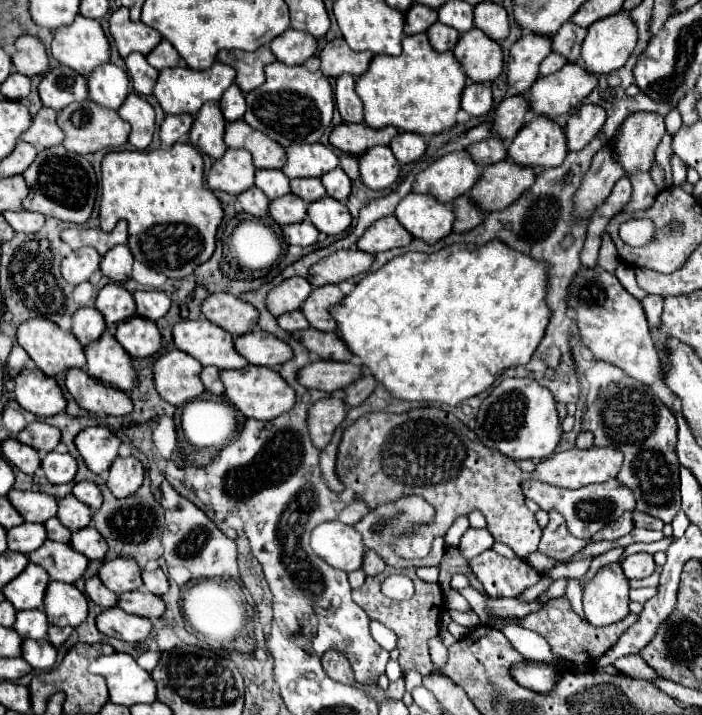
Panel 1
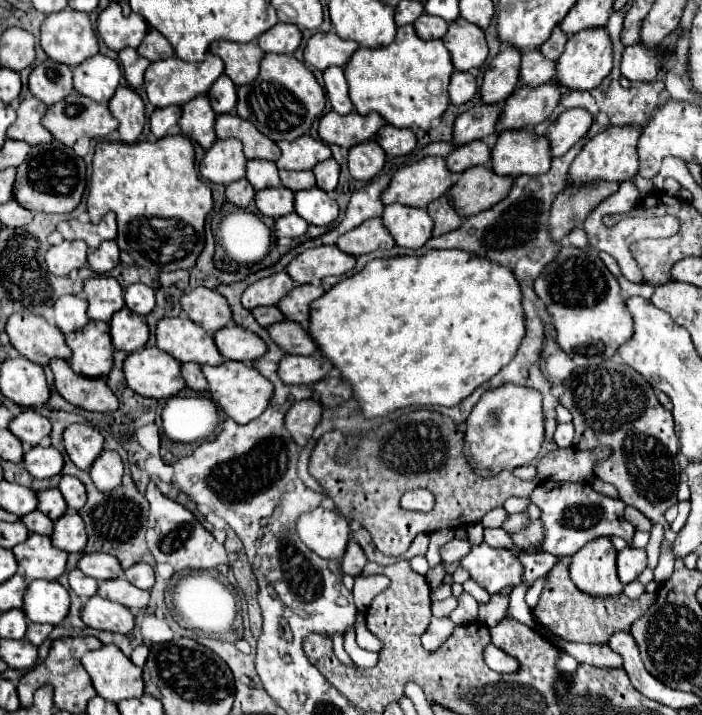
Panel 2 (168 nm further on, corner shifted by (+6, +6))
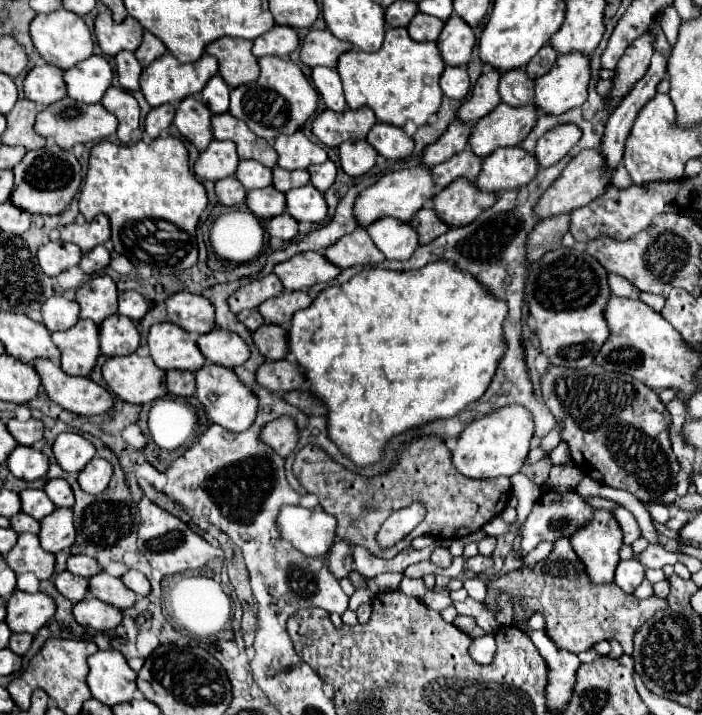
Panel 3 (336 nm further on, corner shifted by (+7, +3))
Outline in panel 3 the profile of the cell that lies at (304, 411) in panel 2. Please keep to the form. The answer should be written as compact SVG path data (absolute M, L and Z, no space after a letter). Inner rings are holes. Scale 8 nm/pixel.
M281 416L263 428L261 440L265 444L273 446L273 450L277 450L277 454L287 458L297 448L299 428L291 416Z

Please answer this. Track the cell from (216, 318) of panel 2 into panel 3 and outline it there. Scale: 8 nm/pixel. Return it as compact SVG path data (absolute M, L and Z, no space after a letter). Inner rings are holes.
M177 292L167 298L169 320L177 326L183 326L195 336L203 336L209 330L215 330L215 306L199 294Z

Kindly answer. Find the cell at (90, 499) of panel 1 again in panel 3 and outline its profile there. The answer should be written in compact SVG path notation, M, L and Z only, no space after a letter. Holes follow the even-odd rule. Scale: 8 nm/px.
M61 478L49 480L43 490L47 492L47 496L53 500L53 504L57 508L73 508L75 506L75 496L73 496L73 490L67 480L61 480Z

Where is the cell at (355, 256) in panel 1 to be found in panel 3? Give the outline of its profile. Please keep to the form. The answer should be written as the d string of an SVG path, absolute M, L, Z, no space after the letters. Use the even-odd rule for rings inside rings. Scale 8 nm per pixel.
M301 252L277 264L273 272L283 282L285 290L307 290L317 282L331 282L341 274L341 268L331 264L319 252Z

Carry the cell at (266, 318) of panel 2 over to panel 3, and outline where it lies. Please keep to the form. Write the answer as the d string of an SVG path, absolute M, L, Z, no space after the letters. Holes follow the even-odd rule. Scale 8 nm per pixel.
M243 310L237 314L237 318L249 328L249 330L257 330L259 326L265 324L265 318L261 314L257 314L257 310Z

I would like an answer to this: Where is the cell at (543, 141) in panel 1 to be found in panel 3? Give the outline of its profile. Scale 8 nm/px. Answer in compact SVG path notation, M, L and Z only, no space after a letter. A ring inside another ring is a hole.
M521 146L499 148L483 160L477 186L487 192L503 192L529 184L539 172L539 162Z

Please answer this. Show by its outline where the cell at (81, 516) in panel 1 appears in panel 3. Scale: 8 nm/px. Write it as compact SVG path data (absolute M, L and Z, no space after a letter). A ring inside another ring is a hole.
M23 490L19 496L21 496L23 512L37 520L49 516L55 510L55 504L49 500L49 496L43 490Z

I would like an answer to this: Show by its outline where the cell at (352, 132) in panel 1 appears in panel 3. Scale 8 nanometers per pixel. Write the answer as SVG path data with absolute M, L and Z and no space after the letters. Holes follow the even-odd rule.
M359 108L345 112L333 112L323 110L313 120L313 134L325 144L325 146L341 146L345 140L365 140L369 130L377 124L377 118L373 110Z

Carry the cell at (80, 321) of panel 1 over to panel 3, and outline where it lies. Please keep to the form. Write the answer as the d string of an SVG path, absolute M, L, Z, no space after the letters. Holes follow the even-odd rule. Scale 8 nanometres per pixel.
M53 296L41 308L43 324L51 332L61 332L71 328L79 320L79 306L75 300L67 300L65 296Z

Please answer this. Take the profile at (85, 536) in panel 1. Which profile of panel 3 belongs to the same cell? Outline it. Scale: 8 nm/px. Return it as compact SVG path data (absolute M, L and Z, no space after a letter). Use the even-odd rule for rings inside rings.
M57 508L53 514L49 514L49 518L43 518L39 540L41 540L41 546L51 554L71 548L75 544L73 510Z

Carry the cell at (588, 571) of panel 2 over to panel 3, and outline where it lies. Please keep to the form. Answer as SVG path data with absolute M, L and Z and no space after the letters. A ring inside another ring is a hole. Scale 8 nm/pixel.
M599 510L585 530L573 534L571 546L585 564L585 572L593 584L613 582L619 564L619 548L623 546L623 532L613 512Z

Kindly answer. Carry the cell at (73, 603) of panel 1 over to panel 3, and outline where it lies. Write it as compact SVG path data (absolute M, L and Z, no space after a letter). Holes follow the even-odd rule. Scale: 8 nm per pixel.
M15 590L13 596L7 600L7 618L9 628L13 632L29 632L37 634L39 628L43 628L53 616L55 616L57 604L49 594L43 592L21 592Z

